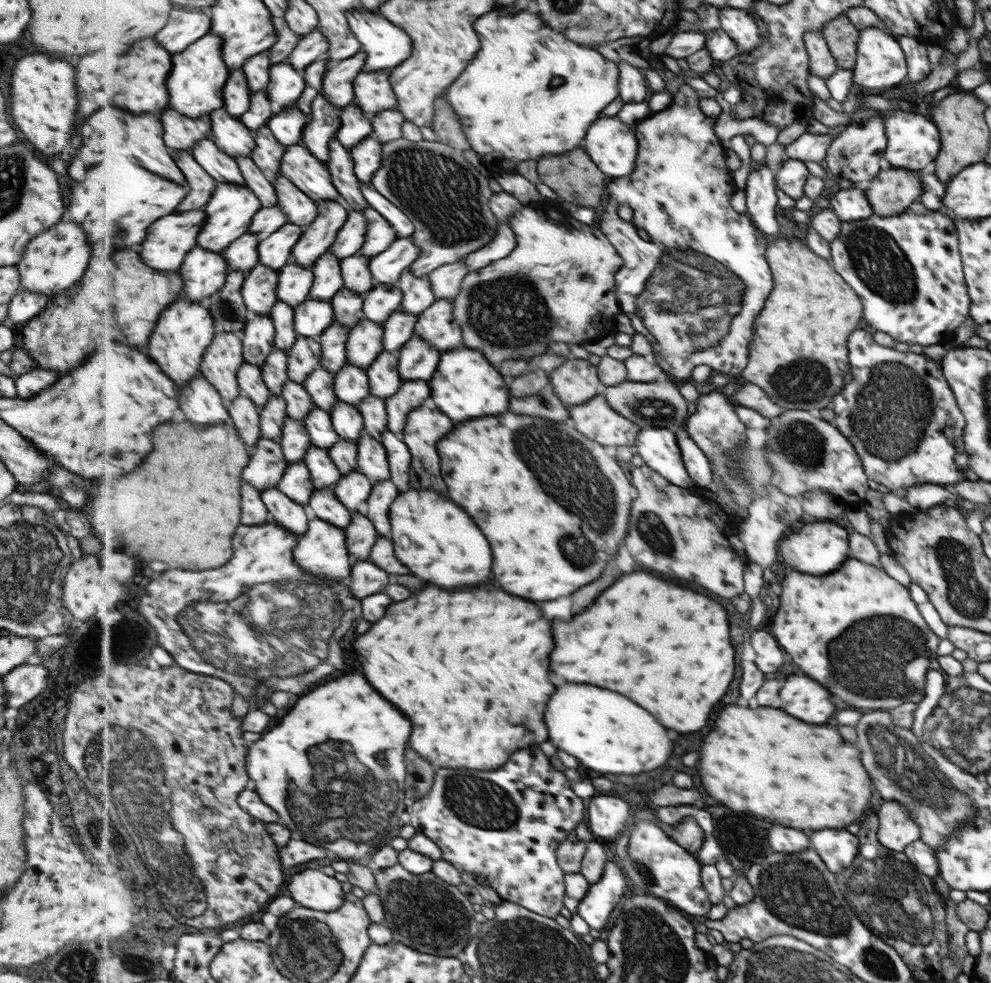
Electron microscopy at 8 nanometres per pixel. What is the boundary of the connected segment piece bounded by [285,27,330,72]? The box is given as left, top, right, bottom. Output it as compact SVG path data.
M318 27L313 32L301 36L294 53L285 62L291 63L298 71L303 72L310 64L327 53L329 49L329 39Z

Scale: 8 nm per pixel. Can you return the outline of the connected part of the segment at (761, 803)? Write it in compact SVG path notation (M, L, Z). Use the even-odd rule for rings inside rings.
M729 706L721 712L717 728L703 744L701 778L707 792L719 798L725 806L737 812L753 812L765 816L765 820L771 824L797 830L845 828L867 810L871 800L871 782L865 768L861 766L859 748L845 742L833 726L811 726L795 720L783 710L767 706L757 710Z

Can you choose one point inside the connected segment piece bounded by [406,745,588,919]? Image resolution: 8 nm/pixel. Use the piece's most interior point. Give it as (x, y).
(504, 826)

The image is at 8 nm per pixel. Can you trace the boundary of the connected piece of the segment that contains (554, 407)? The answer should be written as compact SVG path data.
M552 384L547 385L537 396L529 398L513 398L513 410L515 414L533 414L543 418L553 418L557 422L570 420L569 406L565 404L555 392Z

